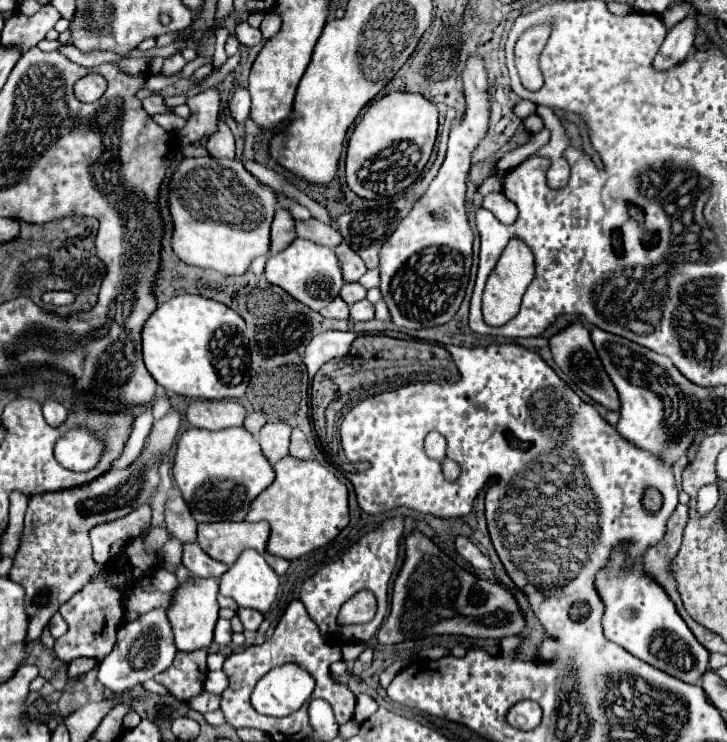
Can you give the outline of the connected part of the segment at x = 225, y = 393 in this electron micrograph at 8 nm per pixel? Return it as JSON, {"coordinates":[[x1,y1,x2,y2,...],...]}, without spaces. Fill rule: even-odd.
{"coordinates":[[179,295,157,305,141,329,143,361,151,377,167,391,191,399,239,399,249,383,249,347,245,321,223,303]]}

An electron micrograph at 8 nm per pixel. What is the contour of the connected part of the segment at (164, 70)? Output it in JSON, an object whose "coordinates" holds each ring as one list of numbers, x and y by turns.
{"coordinates":[[180,53,172,55,165,59,159,75,165,75,165,77,175,77,183,71,183,67,186,65,186,60,182,57]]}

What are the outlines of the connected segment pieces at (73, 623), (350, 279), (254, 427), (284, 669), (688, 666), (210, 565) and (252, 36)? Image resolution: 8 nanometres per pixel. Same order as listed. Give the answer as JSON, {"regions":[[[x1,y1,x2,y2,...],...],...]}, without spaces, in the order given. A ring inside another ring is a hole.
{"regions":[[[93,581,91,585,85,585,79,593,75,593,65,605,61,605,59,613,67,621,69,631,55,641,53,653,59,661,69,663,77,657,93,657,97,661,105,659,107,653,111,653,115,643,115,631,117,625,123,621,123,591,115,587,113,581]],[[339,243,339,245,335,247,335,255,337,255,337,259,339,259,339,265,341,265,345,283,355,283,355,281,359,281,359,277,367,271,363,259,361,259,357,253,353,253,353,249,351,249,347,243]],[[249,413,247,417,245,417,245,421,243,421,243,427,251,433,251,435,257,435,259,433,259,429,265,425,265,417,261,415,261,413]],[[285,663,259,679,251,705,261,715,283,717,297,711,311,697,315,679,297,663]],[[617,553,613,565,601,571,597,577,597,591,605,603,605,637,627,649,631,655,637,655,641,661,653,665,655,669,665,671,667,675,689,685,699,685,701,677,709,671,711,653,693,637,691,629,685,625,665,591,653,583,653,579,645,577,645,573,641,573,641,561,637,561,635,567,627,573,621,573,621,565,623,555]],[[199,543,183,545,183,565,197,577,221,577,225,569,229,569,227,565,213,561,207,553,203,553]],[[241,21,241,23,237,23,235,33,237,33,237,39,239,39,239,43,241,43,241,45,251,47,251,45,261,43,261,31,259,31,259,29,249,27,249,25,247,25,247,23,243,23,243,21]]]}

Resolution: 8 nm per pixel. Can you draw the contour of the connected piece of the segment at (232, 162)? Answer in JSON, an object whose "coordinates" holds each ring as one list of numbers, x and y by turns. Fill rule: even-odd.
{"coordinates":[[187,157,175,165,171,175,169,213,173,217,171,247,183,263,209,267,225,275,241,275,255,257,269,253,275,193,261,187,237,159],[175,181,177,189,171,189]]}

